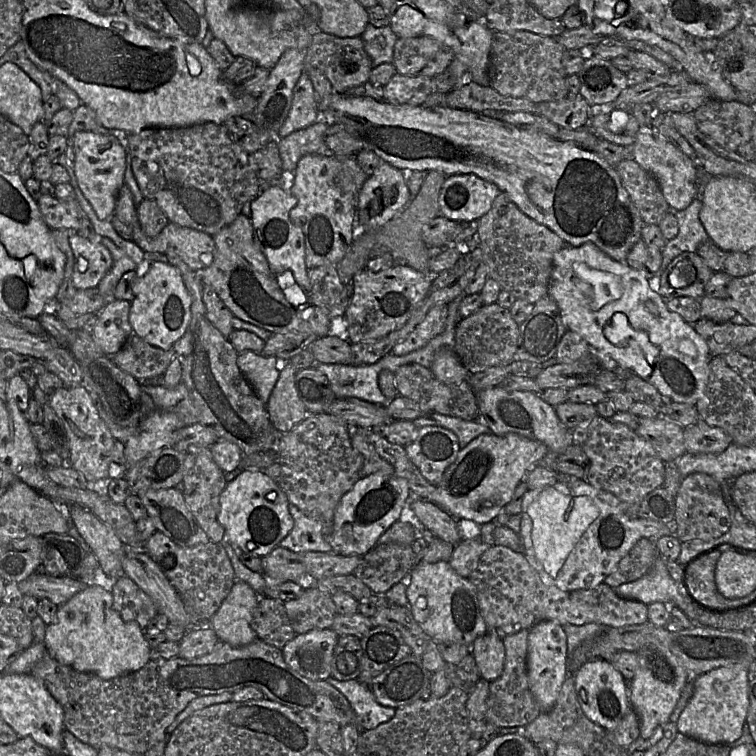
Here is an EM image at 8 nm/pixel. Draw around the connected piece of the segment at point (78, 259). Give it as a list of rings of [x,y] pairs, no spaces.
[[[77,233],[70,235],[69,243],[74,255],[73,285],[77,289],[98,286],[112,267],[110,251],[103,244],[83,238]]]

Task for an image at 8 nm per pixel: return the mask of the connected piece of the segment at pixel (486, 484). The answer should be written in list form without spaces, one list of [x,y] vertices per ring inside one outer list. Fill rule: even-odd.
[[[515,433],[498,436],[482,434],[460,449],[455,461],[446,469],[441,481],[436,485],[431,500],[456,519],[465,519],[480,526],[495,521],[501,509],[511,501],[518,484],[525,480],[528,472],[549,452],[548,447],[531,438]]]

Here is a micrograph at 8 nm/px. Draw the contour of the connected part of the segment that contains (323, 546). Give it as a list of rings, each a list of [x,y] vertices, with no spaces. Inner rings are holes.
[[[290,503],[289,511],[294,519],[294,526],[279,546],[295,553],[308,551],[332,552],[331,544],[328,541],[329,526],[331,524],[309,517]]]

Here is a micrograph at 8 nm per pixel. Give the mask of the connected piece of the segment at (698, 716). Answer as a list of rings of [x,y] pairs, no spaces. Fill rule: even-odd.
[[[720,667],[694,677],[694,692],[676,722],[678,731],[708,744],[732,744],[741,735],[749,709],[747,667]]]

